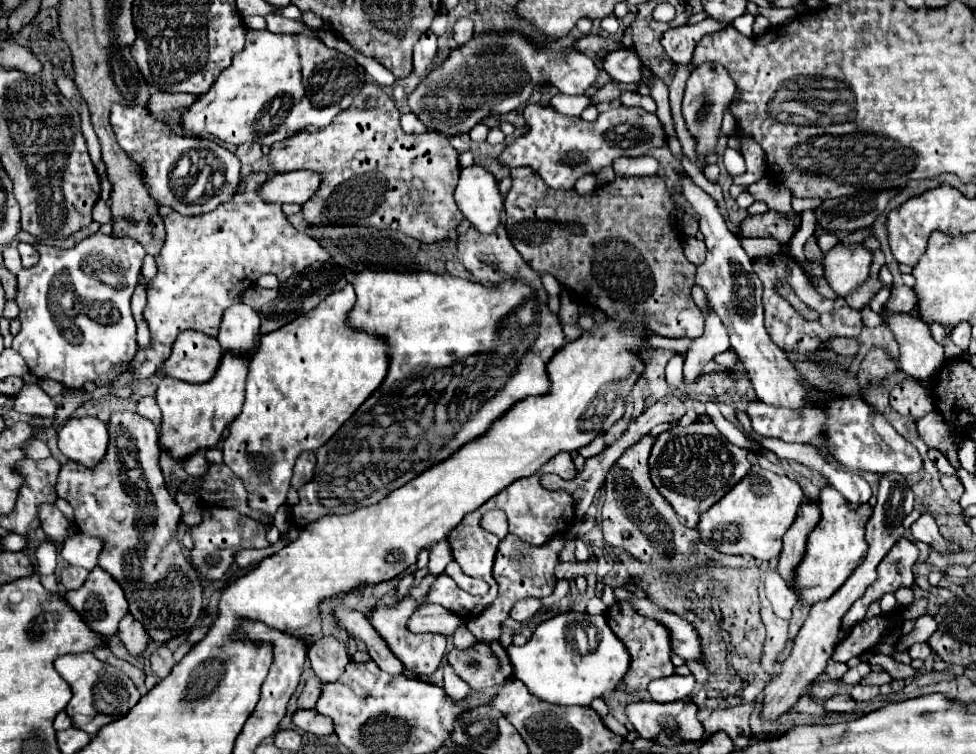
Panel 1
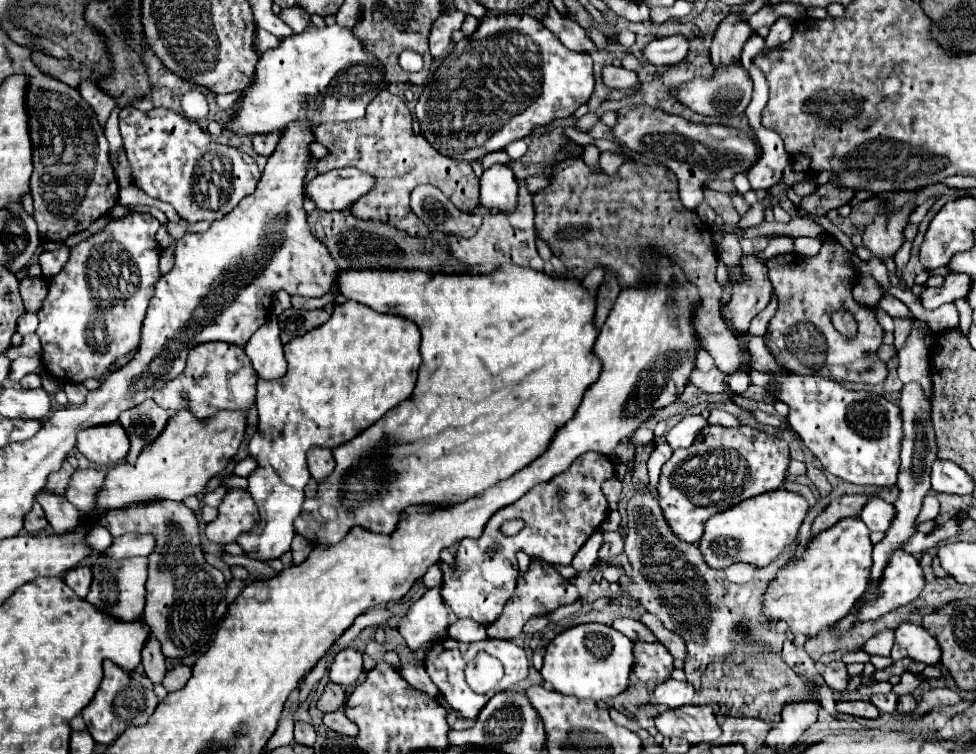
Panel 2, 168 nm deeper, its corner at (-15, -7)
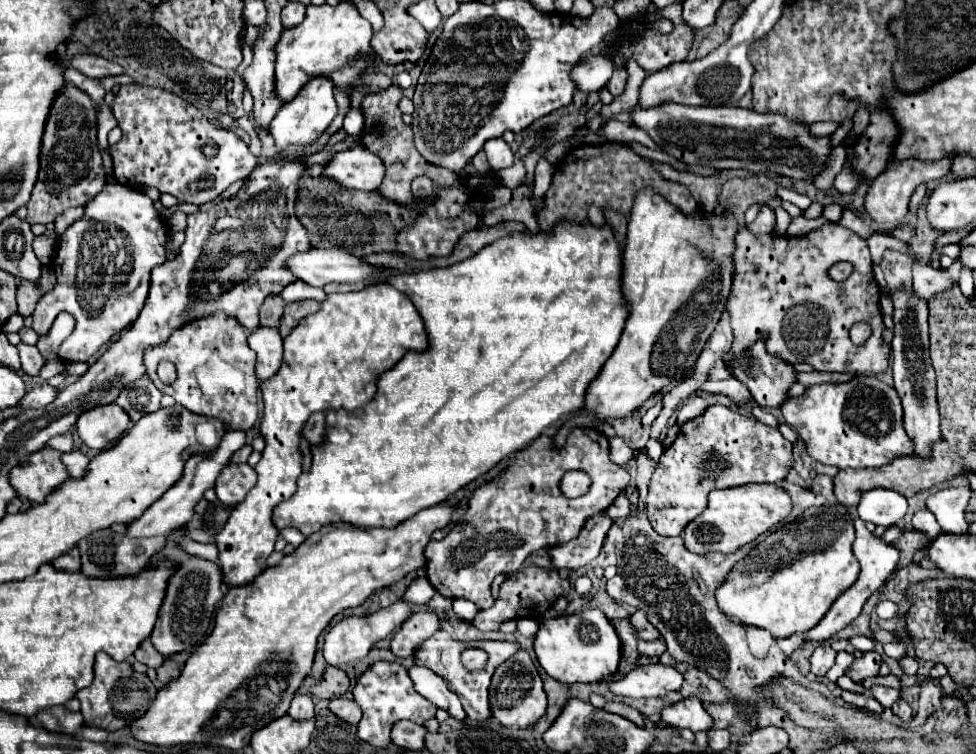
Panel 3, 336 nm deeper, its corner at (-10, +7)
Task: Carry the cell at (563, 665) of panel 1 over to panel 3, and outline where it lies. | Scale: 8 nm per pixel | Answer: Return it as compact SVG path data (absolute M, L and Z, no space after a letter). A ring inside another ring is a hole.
M582 610L580 614L548 620L540 626L534 638L534 652L540 666L554 678L566 684L602 682L608 680L620 664L620 638L612 622L600 610Z

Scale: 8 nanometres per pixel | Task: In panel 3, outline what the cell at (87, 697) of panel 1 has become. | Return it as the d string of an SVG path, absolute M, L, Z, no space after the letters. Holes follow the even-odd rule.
M106 652L96 654L94 682L88 688L78 690L78 700L82 704L84 724L90 728L118 730L140 718L156 698L156 688L146 674L140 674L132 668L130 662L116 662Z

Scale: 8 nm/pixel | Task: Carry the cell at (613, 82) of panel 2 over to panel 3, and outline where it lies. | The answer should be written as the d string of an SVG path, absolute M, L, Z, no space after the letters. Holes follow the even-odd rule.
M586 56L578 62L578 66L572 70L572 80L582 92L596 92L606 86L610 76L614 74L614 62L598 56Z

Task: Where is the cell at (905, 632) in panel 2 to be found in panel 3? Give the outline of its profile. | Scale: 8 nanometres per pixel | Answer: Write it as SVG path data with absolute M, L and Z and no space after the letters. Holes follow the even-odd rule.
M898 638L896 642L884 644L884 654L890 656L890 658L896 658L896 660L900 660L902 656L906 656L906 650L908 650L908 644L902 638Z

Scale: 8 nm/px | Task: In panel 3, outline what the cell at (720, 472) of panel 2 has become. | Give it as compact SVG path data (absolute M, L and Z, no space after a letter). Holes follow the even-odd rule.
M716 404L708 406L704 414L698 418L688 420L682 428L678 438L672 446L664 450L664 454L658 460L658 466L652 474L650 486L648 486L648 498L646 498L646 510L648 520L654 526L654 530L662 536L680 536L688 522L692 522L702 510L706 508L706 496L714 488L734 488L750 482L780 482L786 478L788 470L792 468L792 444L772 426L762 424L760 420L752 416L742 416L734 412L728 406Z

